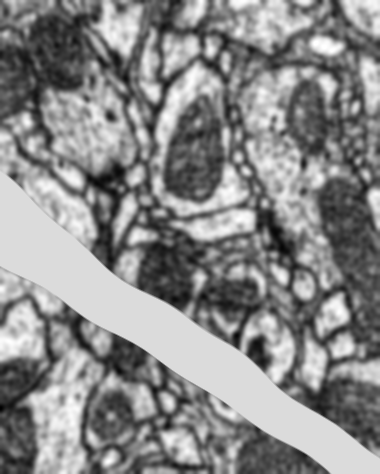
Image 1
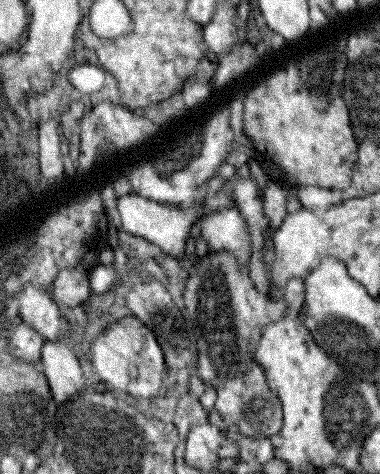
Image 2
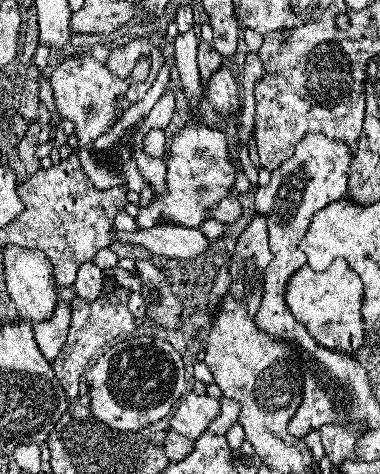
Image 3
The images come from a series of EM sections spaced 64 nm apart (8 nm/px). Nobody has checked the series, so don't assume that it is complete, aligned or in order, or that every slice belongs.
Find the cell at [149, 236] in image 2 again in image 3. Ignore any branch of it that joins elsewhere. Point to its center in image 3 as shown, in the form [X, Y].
[171, 241]

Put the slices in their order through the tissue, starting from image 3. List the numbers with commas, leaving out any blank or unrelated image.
3, 1, 2

